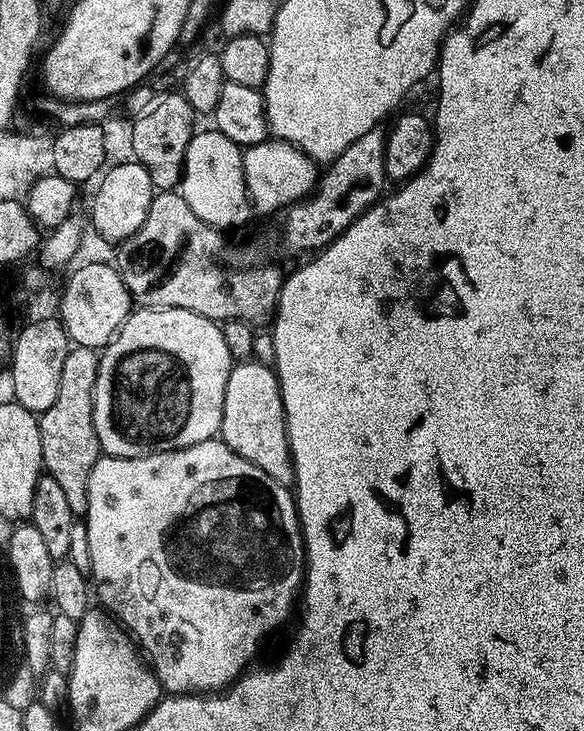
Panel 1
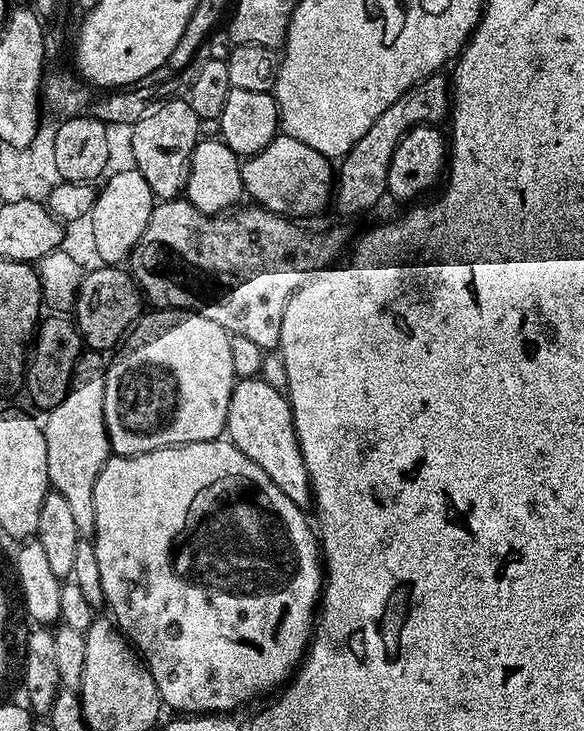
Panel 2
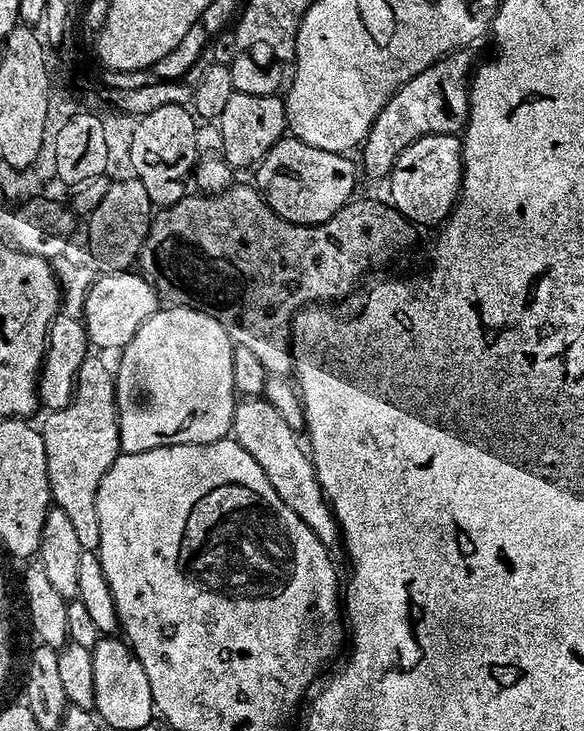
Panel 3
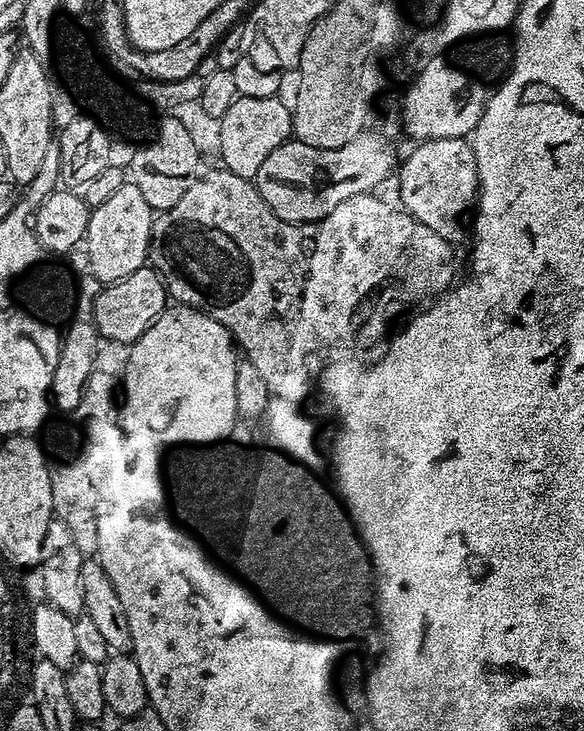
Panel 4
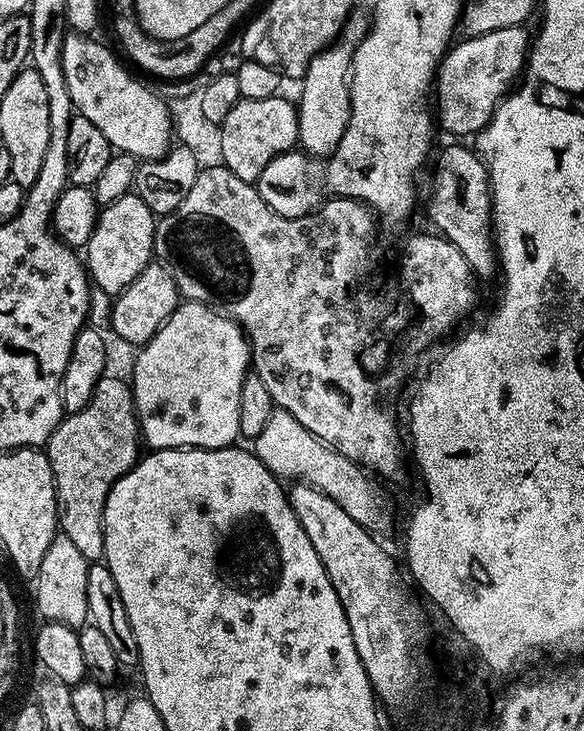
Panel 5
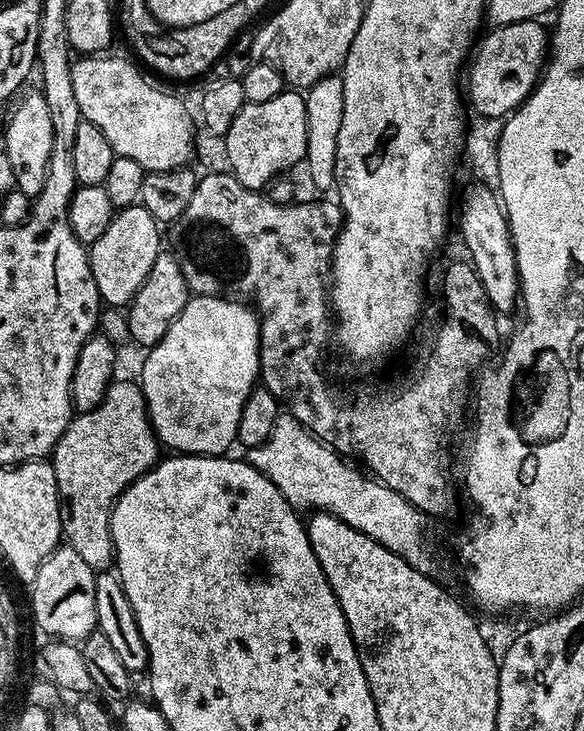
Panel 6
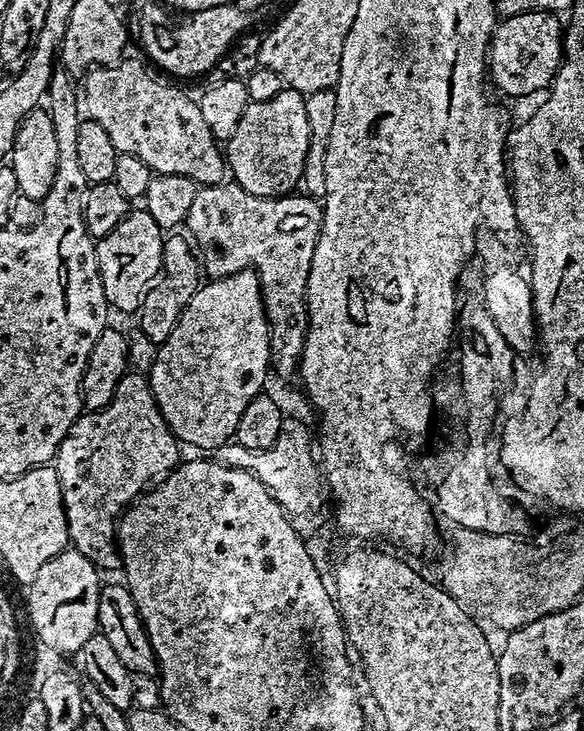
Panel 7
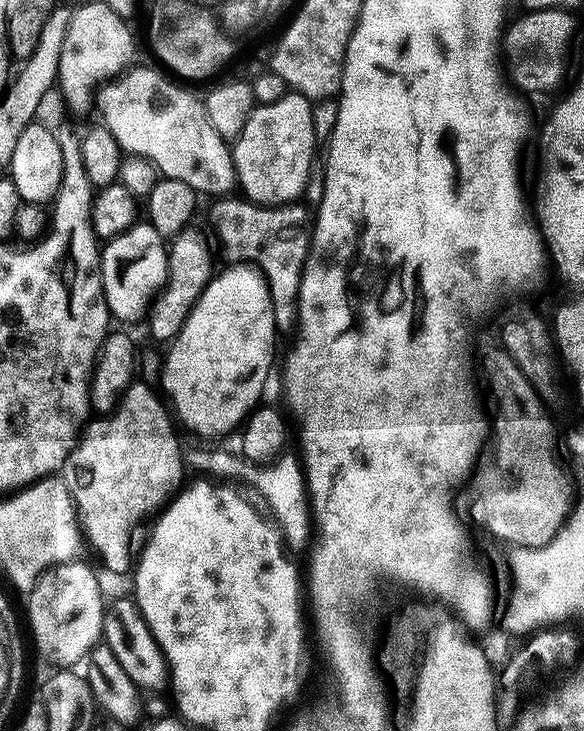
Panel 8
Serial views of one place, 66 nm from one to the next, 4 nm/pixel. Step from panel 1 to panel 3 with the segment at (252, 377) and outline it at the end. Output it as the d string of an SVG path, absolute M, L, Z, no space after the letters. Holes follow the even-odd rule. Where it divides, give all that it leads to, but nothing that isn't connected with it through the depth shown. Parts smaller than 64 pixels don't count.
M244 398L237 403L236 413L232 416L231 435L262 466L266 478L270 478L270 486L278 490L278 498L314 530L314 534L330 550L341 543L340 527L336 525L336 515L332 513L332 505L324 496L322 486L318 482L316 468L312 464L309 449L302 443L302 436L295 428L282 418L278 412L263 398Z

